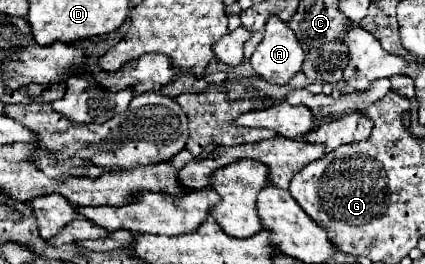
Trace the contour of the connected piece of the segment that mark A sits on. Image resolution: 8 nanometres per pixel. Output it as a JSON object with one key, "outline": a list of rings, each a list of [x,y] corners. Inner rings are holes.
{"outline":[[[272,16],[266,24],[264,40],[250,58],[252,70],[270,84],[288,84],[288,80],[300,72],[302,62],[304,50],[294,32]]]}

